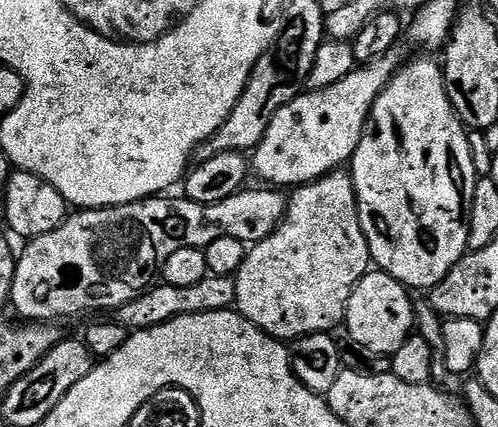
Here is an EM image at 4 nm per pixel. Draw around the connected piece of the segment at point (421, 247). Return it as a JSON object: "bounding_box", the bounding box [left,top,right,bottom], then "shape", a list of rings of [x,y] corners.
{"bounding_box":[351,56,479,292],"shape":[[[421,56],[418,62],[413,62],[410,66],[408,64],[402,65],[394,74],[392,81],[385,86],[384,92],[377,98],[373,110],[369,114],[369,124],[365,127],[363,136],[359,140],[359,148],[353,153],[351,173],[357,193],[359,224],[363,224],[363,236],[367,236],[367,248],[372,265],[414,291],[425,290],[424,292],[429,292],[449,275],[451,268],[455,268],[457,261],[464,258],[469,250],[469,221],[471,220],[471,208],[475,200],[475,188],[479,176],[475,172],[475,164],[471,156],[467,127],[461,123],[447,96],[445,71],[438,63],[436,66],[435,63],[428,62],[425,58],[428,57]]]}

